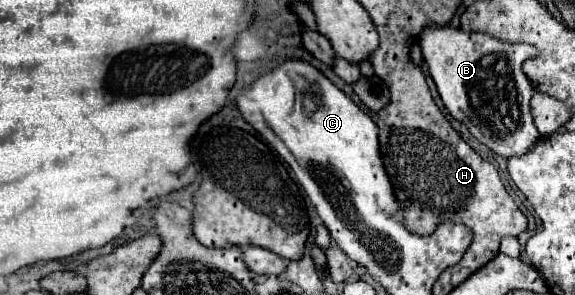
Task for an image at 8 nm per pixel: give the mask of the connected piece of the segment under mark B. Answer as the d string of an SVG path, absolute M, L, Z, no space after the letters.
M425 26L419 40L423 58L429 66L429 74L437 84L437 90L441 94L441 100L449 114L457 118L459 122L469 126L469 132L483 144L487 144L493 152L499 156L511 158L511 156L523 156L539 138L539 132L535 130L535 124L531 122L529 112L529 100L533 96L533 86L529 78L523 74L521 64L535 56L535 48L527 46L523 42L503 42L491 34L483 32L463 32L459 28L449 26Z

